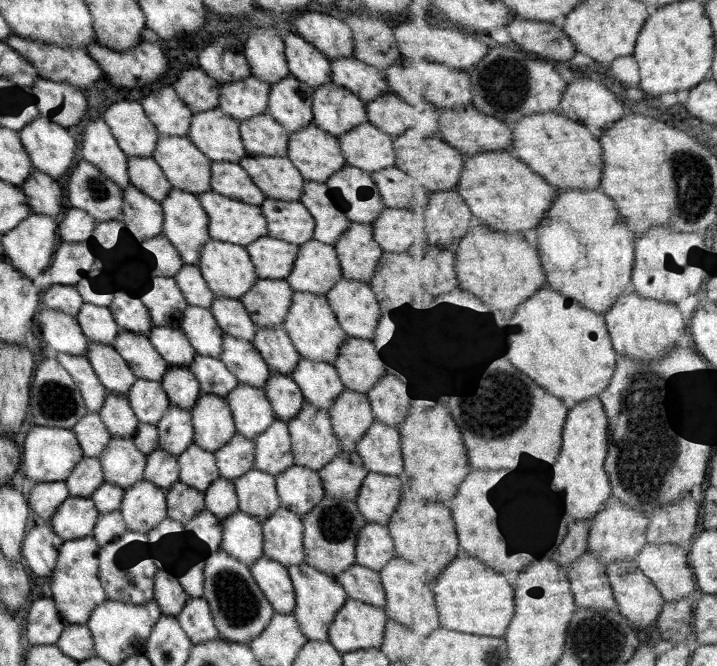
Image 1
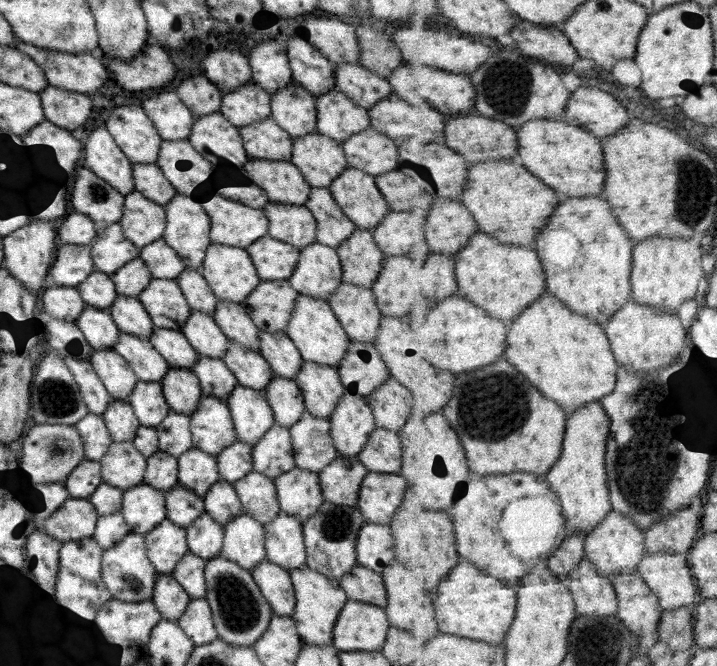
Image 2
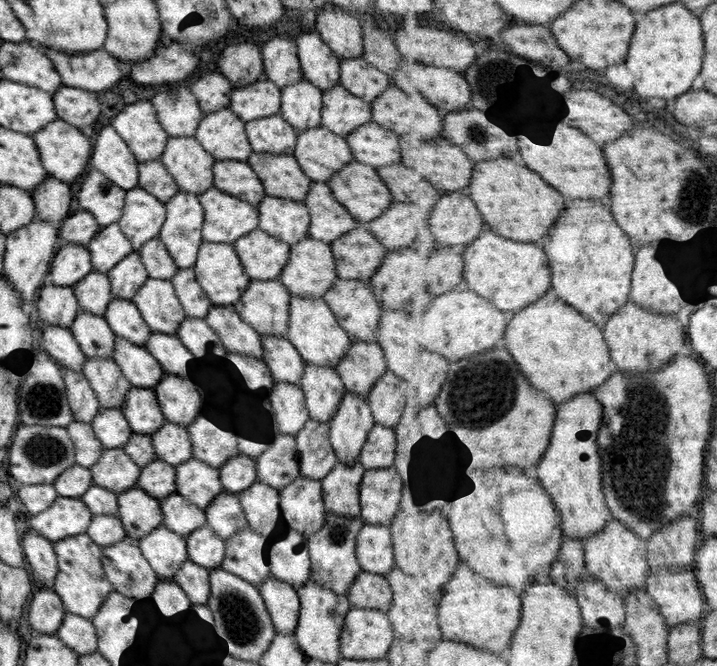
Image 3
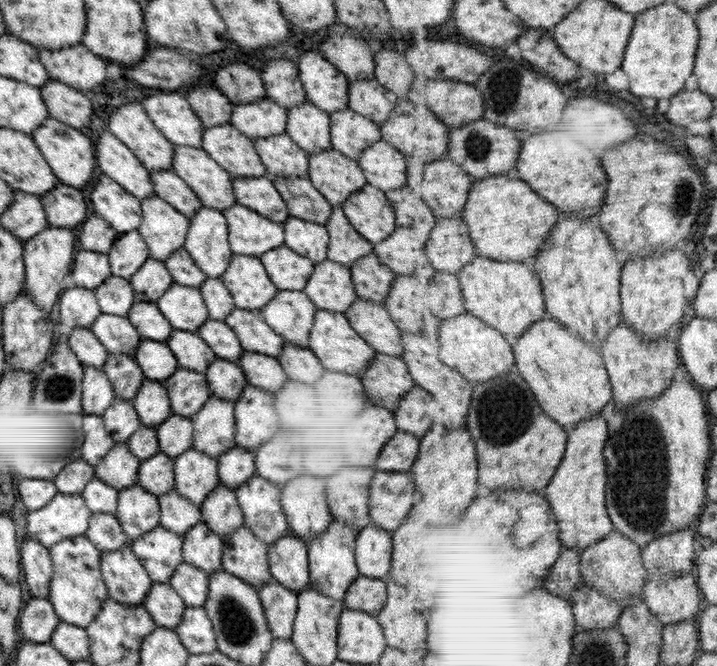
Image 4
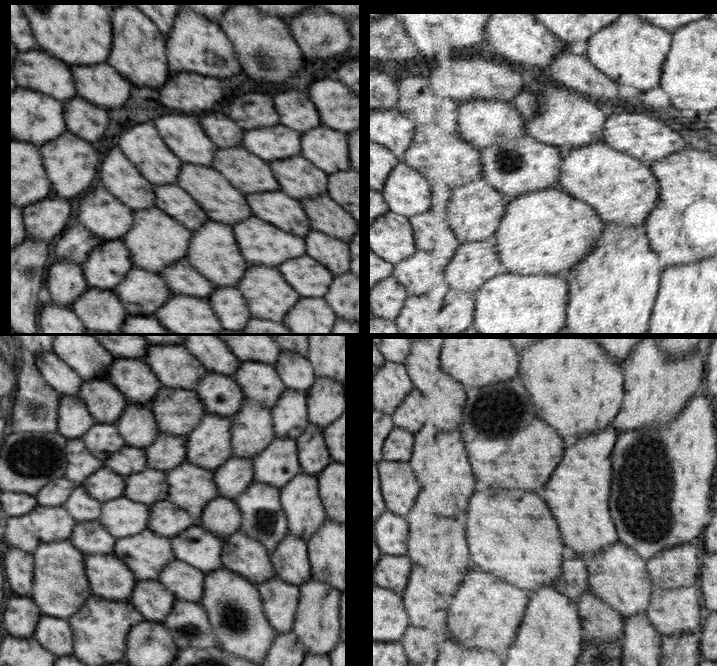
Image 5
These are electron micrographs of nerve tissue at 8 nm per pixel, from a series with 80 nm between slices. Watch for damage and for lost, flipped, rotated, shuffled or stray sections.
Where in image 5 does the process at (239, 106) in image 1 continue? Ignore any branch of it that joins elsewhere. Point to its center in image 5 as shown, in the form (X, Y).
(271, 144)

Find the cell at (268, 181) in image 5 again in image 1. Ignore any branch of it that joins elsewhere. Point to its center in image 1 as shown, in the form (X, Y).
(215, 135)

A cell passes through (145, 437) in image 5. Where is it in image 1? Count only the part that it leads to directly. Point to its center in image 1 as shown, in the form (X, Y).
(147, 399)

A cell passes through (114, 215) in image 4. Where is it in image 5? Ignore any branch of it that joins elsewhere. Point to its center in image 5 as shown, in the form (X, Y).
(100, 212)

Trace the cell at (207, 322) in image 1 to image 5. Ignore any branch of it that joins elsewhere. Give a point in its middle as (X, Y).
(217, 359)

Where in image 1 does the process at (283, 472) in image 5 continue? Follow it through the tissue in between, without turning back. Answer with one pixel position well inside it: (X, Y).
(272, 449)

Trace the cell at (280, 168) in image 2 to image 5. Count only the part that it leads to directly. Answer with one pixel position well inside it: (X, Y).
(325, 216)

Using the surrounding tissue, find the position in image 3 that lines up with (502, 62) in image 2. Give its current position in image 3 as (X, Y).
(489, 55)

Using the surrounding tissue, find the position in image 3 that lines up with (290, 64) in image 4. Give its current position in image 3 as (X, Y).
(292, 49)

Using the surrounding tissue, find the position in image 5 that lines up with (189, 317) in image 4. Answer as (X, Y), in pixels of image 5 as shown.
(197, 328)

